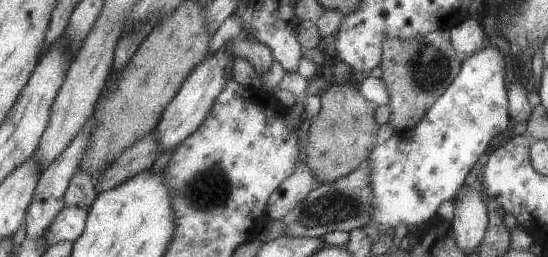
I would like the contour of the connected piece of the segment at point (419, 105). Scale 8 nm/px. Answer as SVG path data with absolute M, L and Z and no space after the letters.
M449 27L415 38L387 37L383 52L381 77L390 92L388 106L392 108L388 124L394 133L413 130L461 74L466 57L456 51Z

